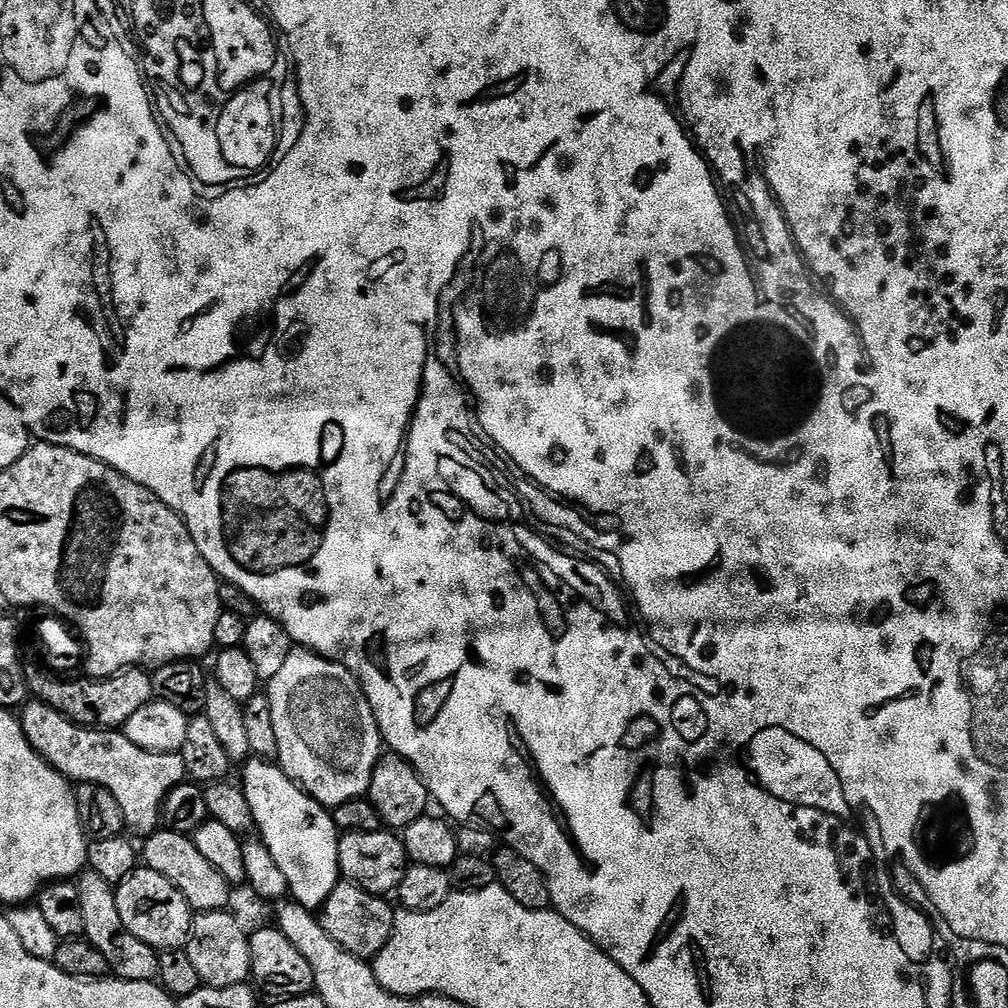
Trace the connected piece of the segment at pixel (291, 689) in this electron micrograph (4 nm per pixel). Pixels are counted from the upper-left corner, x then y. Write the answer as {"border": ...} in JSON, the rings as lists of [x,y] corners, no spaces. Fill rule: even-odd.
{"border":[[[294,650],[290,654],[290,658],[286,658],[286,666],[282,666],[282,671],[279,674],[274,674],[274,678],[267,681],[266,694],[270,698],[270,714],[274,714],[274,734],[278,738],[278,764],[279,767],[284,769],[284,773],[295,784],[299,784],[304,791],[309,792],[319,804],[323,804],[329,810],[338,807],[338,805],[347,800],[361,799],[368,791],[372,771],[376,761],[382,755],[382,737],[380,735],[380,727],[376,725],[374,710],[364,693],[364,687],[356,681],[356,677],[353,676],[352,672],[346,670],[346,666],[336,664],[333,660],[327,660],[324,656],[317,656],[314,652]]]}

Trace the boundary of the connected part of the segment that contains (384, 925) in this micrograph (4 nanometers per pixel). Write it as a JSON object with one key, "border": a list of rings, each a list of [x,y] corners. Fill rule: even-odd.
{"border":[[[341,882],[330,898],[326,898],[323,908],[319,909],[318,919],[322,930],[342,946],[350,954],[354,954],[359,960],[371,962],[376,955],[390,942],[390,934],[394,930],[394,918],[396,912],[388,905],[389,901],[383,896],[375,896],[366,890],[362,890],[357,884]]]}

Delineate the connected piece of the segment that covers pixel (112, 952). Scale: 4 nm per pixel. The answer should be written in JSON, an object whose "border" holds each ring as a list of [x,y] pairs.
{"border":[[[85,870],[78,877],[78,887],[82,898],[82,922],[84,923],[84,936],[88,943],[98,950],[102,950],[108,963],[108,971],[117,980],[130,982],[155,981],[158,977],[158,962],[160,952],[146,942],[134,938],[130,930],[126,930],[121,916],[118,914],[118,902],[114,885],[106,882],[102,874]]]}

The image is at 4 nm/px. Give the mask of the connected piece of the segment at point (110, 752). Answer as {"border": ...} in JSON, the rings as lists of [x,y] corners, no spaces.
{"border":[[[32,698],[19,709],[18,719],[30,746],[57,772],[76,784],[97,784],[114,794],[122,806],[124,827],[147,838],[162,824],[164,799],[174,786],[185,783],[186,773],[179,752],[147,752],[134,746],[120,730],[86,728],[68,720],[54,706]]]}

